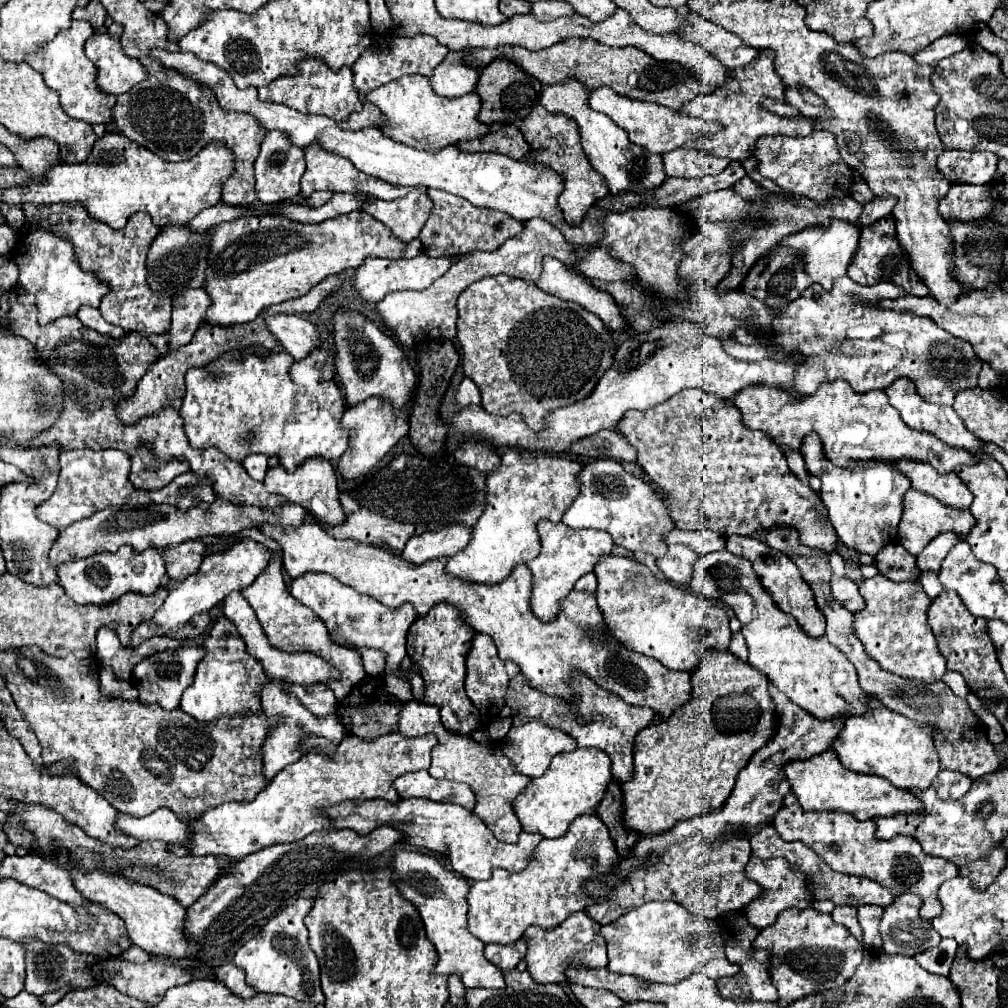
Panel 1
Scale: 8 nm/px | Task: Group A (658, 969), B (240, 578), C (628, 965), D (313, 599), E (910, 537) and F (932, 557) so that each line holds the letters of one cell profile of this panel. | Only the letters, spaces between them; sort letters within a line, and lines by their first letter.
A C
B
D
E
F

